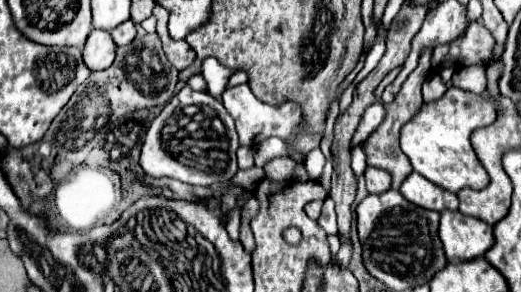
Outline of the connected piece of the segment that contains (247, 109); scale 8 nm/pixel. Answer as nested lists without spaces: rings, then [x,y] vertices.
[[[247,83],[228,88],[222,93],[222,103],[226,111],[230,111],[236,123],[240,145],[246,145],[246,147],[254,147],[270,137],[292,139],[294,135],[300,135],[306,129],[306,123],[302,123],[302,107],[298,107],[296,101],[284,101],[280,105],[262,103],[252,93]]]

